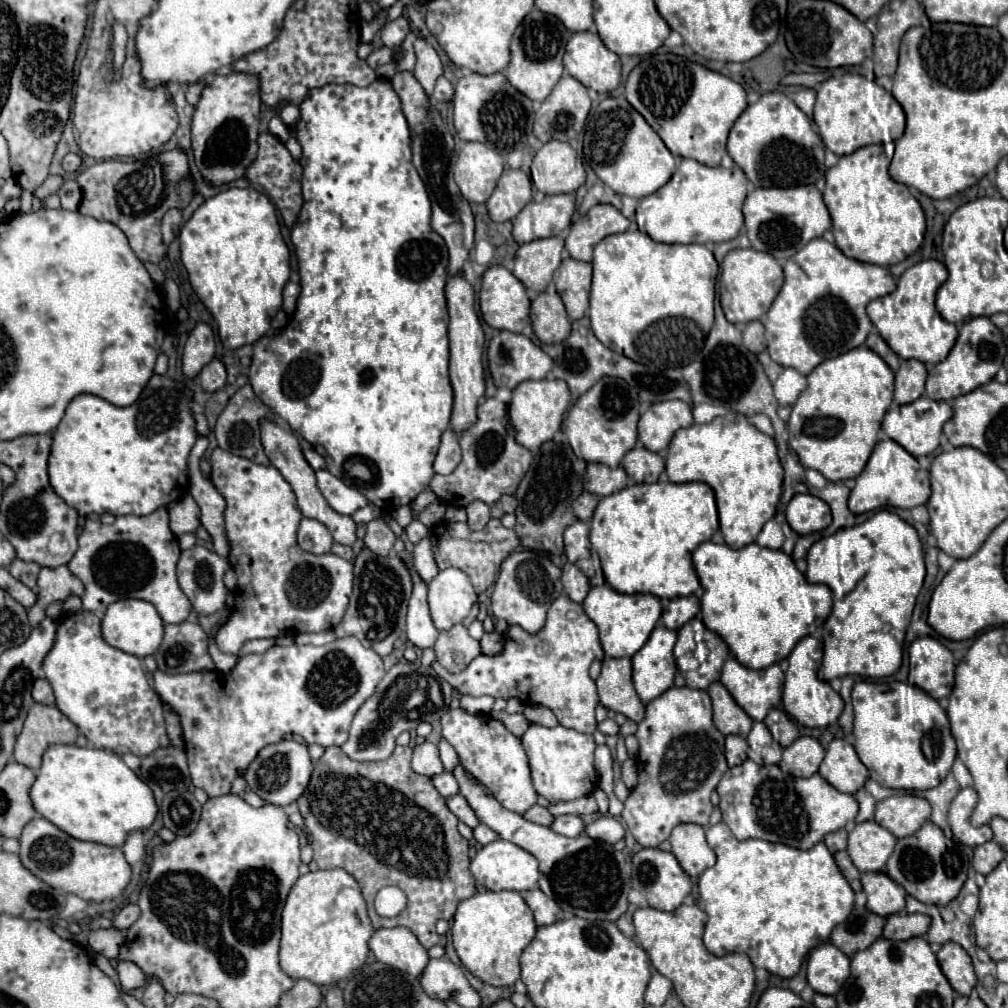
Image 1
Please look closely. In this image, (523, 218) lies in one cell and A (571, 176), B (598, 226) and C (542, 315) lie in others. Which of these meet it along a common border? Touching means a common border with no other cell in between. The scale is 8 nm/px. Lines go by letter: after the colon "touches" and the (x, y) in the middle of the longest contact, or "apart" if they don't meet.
A: touches (558, 193)
B: touches (570, 224)
C: apart

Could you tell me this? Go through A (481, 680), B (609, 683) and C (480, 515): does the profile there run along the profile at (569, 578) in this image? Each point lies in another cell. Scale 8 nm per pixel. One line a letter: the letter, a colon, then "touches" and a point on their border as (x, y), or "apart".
A: touches (571, 599)
B: apart
C: apart

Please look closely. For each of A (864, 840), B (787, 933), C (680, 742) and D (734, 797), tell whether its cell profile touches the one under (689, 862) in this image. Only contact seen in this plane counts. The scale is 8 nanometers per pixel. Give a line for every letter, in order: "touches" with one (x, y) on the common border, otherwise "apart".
A: apart
B: touches (712, 851)
C: touches (683, 823)
D: apart

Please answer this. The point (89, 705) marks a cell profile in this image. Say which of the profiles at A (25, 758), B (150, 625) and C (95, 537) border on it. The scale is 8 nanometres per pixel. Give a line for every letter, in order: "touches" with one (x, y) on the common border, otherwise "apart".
A: touches (68, 718)
B: touches (113, 645)
C: touches (91, 611)

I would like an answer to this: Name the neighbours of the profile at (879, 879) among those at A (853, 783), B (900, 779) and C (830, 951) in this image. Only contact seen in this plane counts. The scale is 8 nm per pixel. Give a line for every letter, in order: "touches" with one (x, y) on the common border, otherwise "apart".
A: apart
B: apart
C: apart

